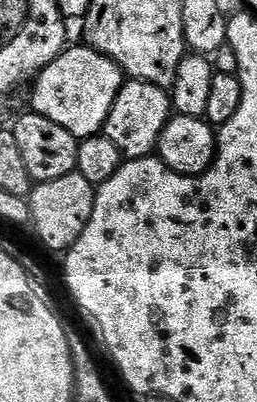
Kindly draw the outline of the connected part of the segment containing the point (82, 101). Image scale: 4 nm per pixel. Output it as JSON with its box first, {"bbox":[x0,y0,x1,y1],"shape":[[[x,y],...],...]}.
{"bbox":[29,45,123,140],"shape":[[[70,45],[38,72],[33,80],[34,92],[30,95],[29,106],[38,115],[56,121],[56,125],[64,125],[64,129],[68,129],[78,140],[89,139],[105,128],[106,118],[123,82],[122,68],[107,55],[100,54],[93,47]]]}

